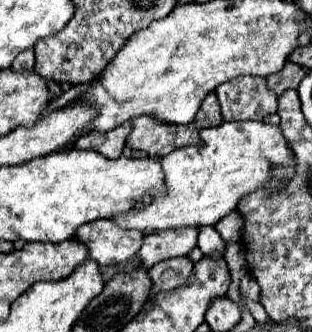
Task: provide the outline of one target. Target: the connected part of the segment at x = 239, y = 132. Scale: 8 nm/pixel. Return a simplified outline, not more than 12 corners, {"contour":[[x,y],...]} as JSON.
{"contour":[[280,127],[202,129],[160,159],[166,193],[114,215],[150,235],[216,225],[296,163]]}

